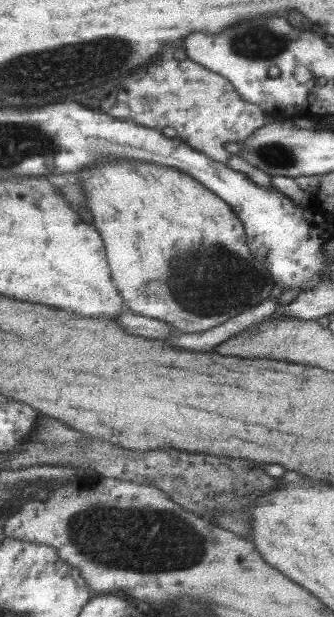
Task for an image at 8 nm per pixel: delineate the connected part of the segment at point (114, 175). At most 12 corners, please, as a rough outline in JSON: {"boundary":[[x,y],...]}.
{"boundary":[[173,167],[87,168],[125,307],[208,331],[271,299],[228,202]]}

